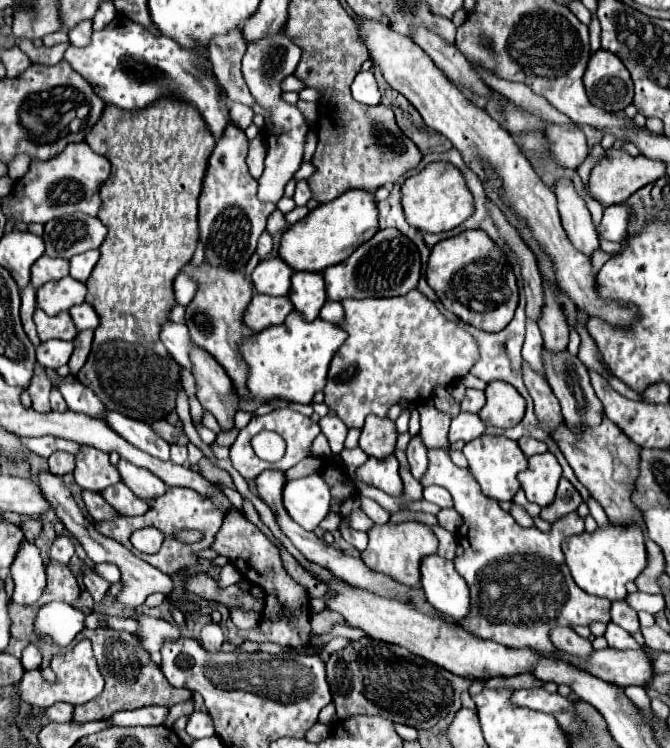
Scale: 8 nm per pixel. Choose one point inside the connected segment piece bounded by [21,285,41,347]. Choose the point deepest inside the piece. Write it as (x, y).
(28, 294)

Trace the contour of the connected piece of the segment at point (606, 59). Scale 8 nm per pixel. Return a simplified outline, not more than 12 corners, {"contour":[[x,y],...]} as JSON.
{"contour":[[605,49],[591,55],[583,83],[609,113],[633,103],[627,67]]}

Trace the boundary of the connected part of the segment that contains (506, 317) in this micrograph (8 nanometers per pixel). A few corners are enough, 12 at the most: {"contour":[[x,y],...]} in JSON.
{"contour":[[483,229],[439,241],[427,283],[483,331],[515,317],[517,277]]}

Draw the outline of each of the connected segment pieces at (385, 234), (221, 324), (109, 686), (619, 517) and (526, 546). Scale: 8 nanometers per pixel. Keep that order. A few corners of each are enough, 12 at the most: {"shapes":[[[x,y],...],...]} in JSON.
{"shapes":[[[379,229],[323,271],[329,301],[417,289],[421,255]],[[183,269],[197,283],[187,327],[249,395],[241,343],[253,289],[241,271]],[[87,629],[105,691],[75,707],[75,723],[147,705],[173,707],[177,689],[127,631]],[[603,417],[557,445],[613,525],[645,527],[631,499],[639,445]],[[429,451],[421,485],[465,519],[463,629],[549,655],[555,625],[611,621],[561,553],[569,513],[523,529],[469,469]]]}

